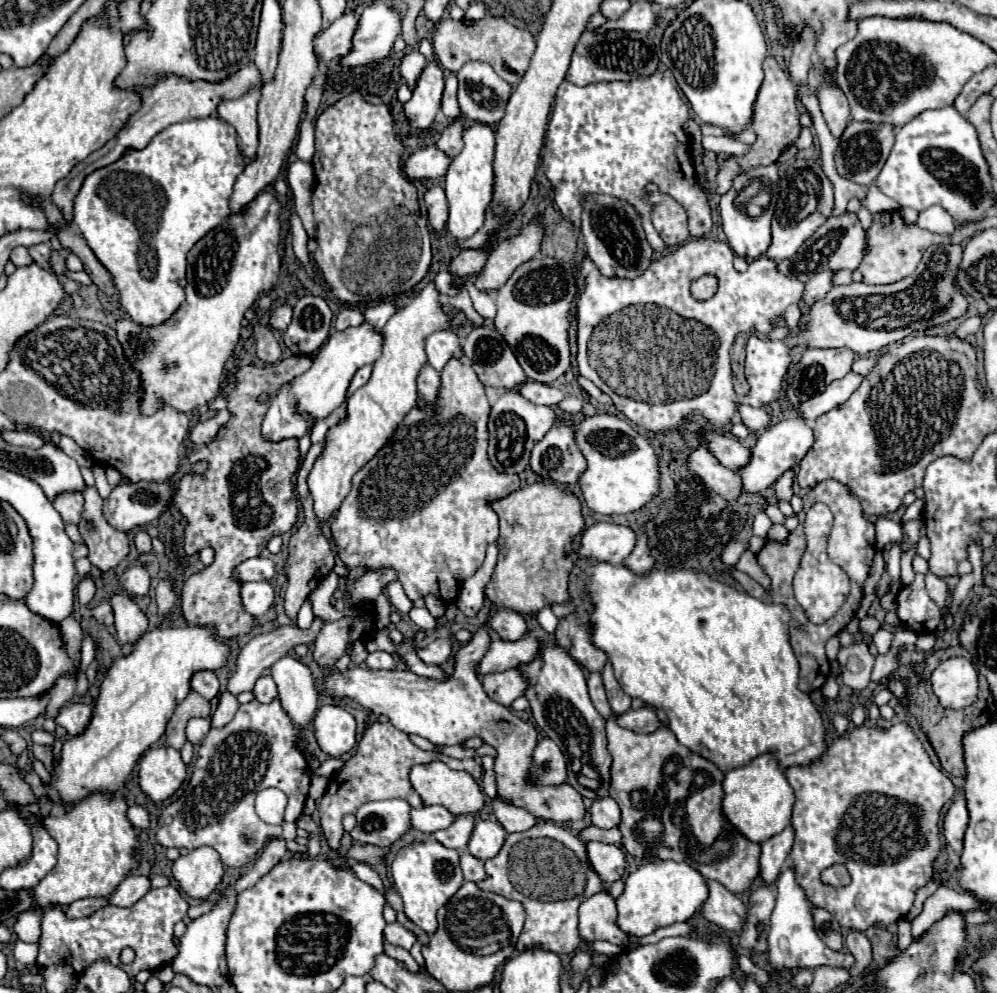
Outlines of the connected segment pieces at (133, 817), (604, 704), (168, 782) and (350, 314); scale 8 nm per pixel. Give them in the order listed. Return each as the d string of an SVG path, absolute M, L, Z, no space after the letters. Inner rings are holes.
M140 805L128 809L128 819L130 819L132 825L138 827L138 829L148 829L148 827L150 827L150 815L148 815L148 811L146 811L144 807L140 807Z
M590 673L590 675L588 675L588 691L590 691L590 699L592 699L596 711L598 711L604 719L610 719L610 717L612 717L612 709L610 709L610 705L608 705L606 693L604 693L604 685L602 685L600 673Z
M154 745L150 747L140 761L140 787L142 791L152 799L152 801L164 801L170 795L176 793L176 789L180 789L180 785L186 779L186 765L180 759L180 751L172 749L170 745Z
M346 307L346 309L342 309L342 311L338 313L338 317L336 317L336 329L338 329L338 331L344 331L344 329L348 329L348 327L360 325L362 321L364 321L362 311L358 311L358 309L354 309L354 307Z

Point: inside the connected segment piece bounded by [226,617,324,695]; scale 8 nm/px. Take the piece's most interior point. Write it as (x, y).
(258, 654)

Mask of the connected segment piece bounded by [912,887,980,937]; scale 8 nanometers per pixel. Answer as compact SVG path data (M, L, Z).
M938 887L936 893L932 893L924 901L924 911L916 919L912 919L912 935L918 937L920 933L924 933L932 923L942 919L948 911L966 911L966 909L976 909L978 905L980 901L966 891L958 893L948 887Z

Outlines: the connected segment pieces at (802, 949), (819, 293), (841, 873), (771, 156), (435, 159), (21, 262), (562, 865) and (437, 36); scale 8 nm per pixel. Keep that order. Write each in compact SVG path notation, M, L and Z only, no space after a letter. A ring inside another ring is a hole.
M786 867L780 873L776 887L778 887L778 899L776 899L776 907L772 913L772 929L768 935L768 955L770 955L772 967L774 969L782 969L782 967L786 967L786 969L792 969L792 967L814 969L820 965L830 965L830 967L850 969L854 965L854 957L828 949L816 935L814 917L812 917L814 907L808 901L804 889L800 889L800 885L796 881L794 867Z
M816 273L816 277L812 277L808 283L806 283L806 293L804 293L804 301L808 305L820 301L826 297L826 293L832 289L832 275L834 273Z
M834 865L822 873L822 881L832 887L842 887L850 881L850 877L848 877L848 871L844 869L844 865Z
M766 57L764 61L764 83L762 89L758 93L758 99L754 103L754 119L752 119L752 129L758 135L758 141L752 145L752 153L748 157L730 157L722 163L720 173L718 173L718 185L716 185L716 193L726 193L726 189L732 187L732 181L740 175L746 173L748 169L756 169L760 165L772 165L778 155L790 147L800 133L800 123L798 123L798 107L796 107L796 89L790 83L786 71L776 63L776 59Z
M428 145L418 149L414 155L410 155L410 159L406 161L406 173L412 179L436 179L446 175L450 163L452 157L440 153L436 145Z
M14 247L10 259L14 261L16 267L24 267L24 265L30 265L32 263L32 257L30 257L30 253L28 253L26 247Z
M552 821L536 823L532 829L512 833L506 837L500 853L486 861L488 877L478 883L482 891L516 899L526 907L526 921L516 943L518 951L532 945L542 945L554 953L570 955L578 951L578 907L592 895L606 889L598 873L588 865L586 843L570 829L554 825ZM508 855L510 855L510 879L508 879Z
M448 15L434 27L432 31L432 39L434 39L434 53L440 61L440 65L448 71L460 71L464 63L468 61L484 61L490 63L494 67L494 71L508 81L510 85L518 85L520 79L524 77L528 65L530 65L530 57L536 49L536 35L532 35L528 29L520 29L508 21L504 21L504 17L484 17L480 21L454 21Z

